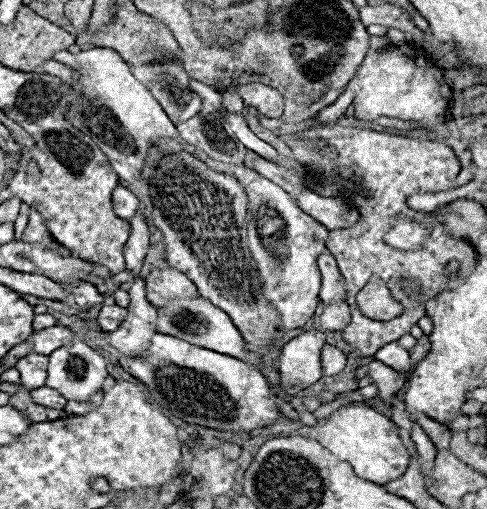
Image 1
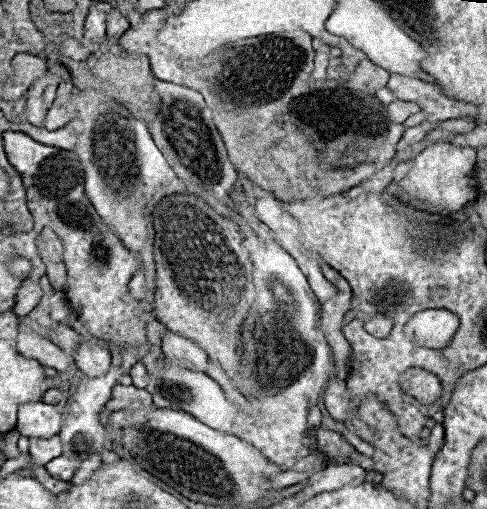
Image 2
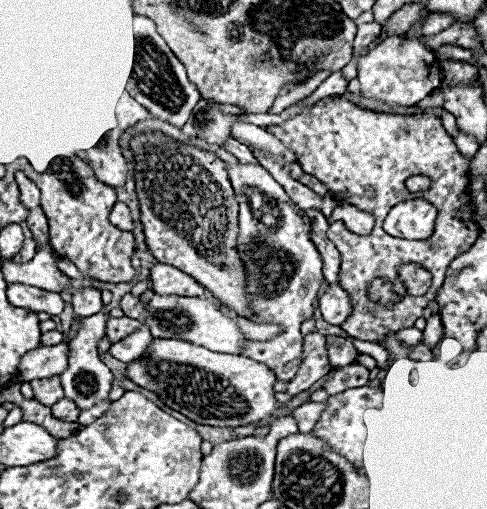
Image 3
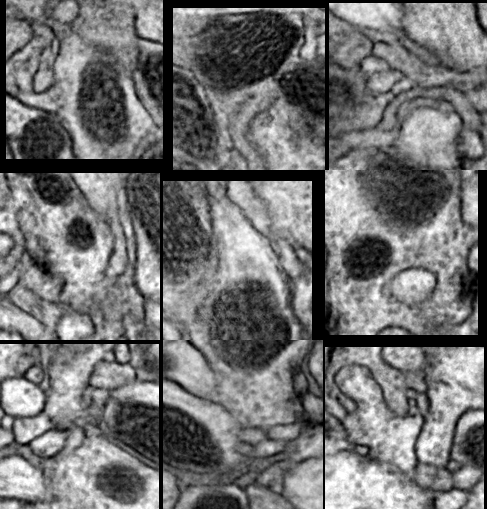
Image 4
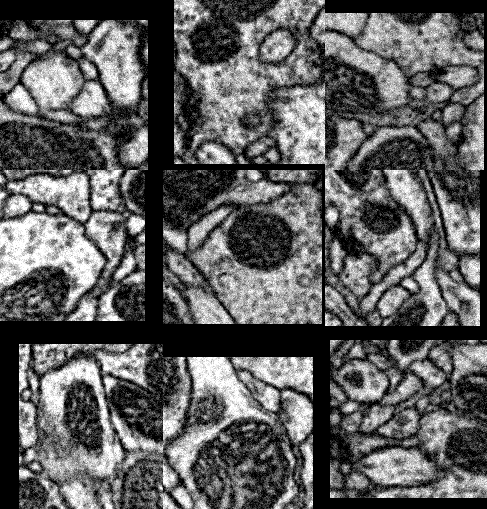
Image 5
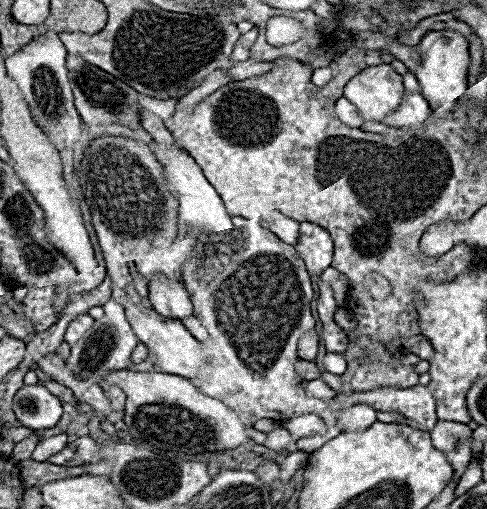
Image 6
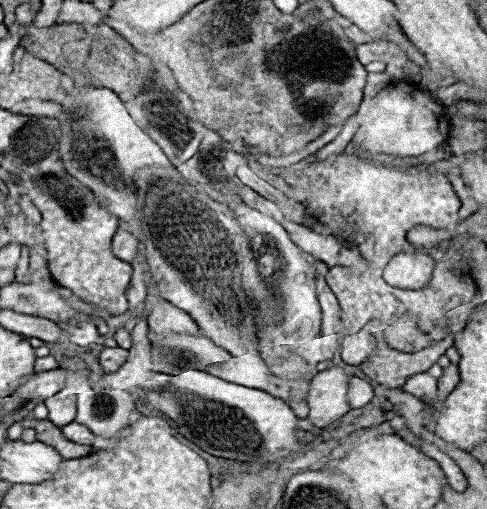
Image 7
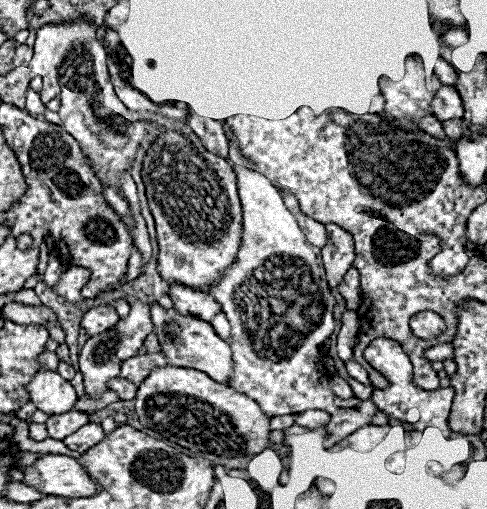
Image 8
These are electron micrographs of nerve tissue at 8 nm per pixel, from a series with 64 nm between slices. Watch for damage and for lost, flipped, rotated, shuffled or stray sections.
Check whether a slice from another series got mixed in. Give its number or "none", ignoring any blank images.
none

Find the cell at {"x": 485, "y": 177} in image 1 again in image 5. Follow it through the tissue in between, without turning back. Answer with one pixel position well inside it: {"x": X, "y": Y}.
{"x": 115, "y": 48}

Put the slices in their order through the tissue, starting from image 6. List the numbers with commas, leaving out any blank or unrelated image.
6, 5, 8, 4, 2, 3, 7, 1

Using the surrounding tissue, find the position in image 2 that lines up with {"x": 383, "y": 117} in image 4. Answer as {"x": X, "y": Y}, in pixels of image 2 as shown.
{"x": 397, "y": 148}

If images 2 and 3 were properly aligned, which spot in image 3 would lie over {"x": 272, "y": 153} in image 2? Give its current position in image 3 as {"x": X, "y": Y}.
{"x": 231, "y": 68}

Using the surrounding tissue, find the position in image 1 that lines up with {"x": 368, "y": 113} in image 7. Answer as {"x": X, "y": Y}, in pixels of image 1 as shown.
{"x": 370, "y": 75}

